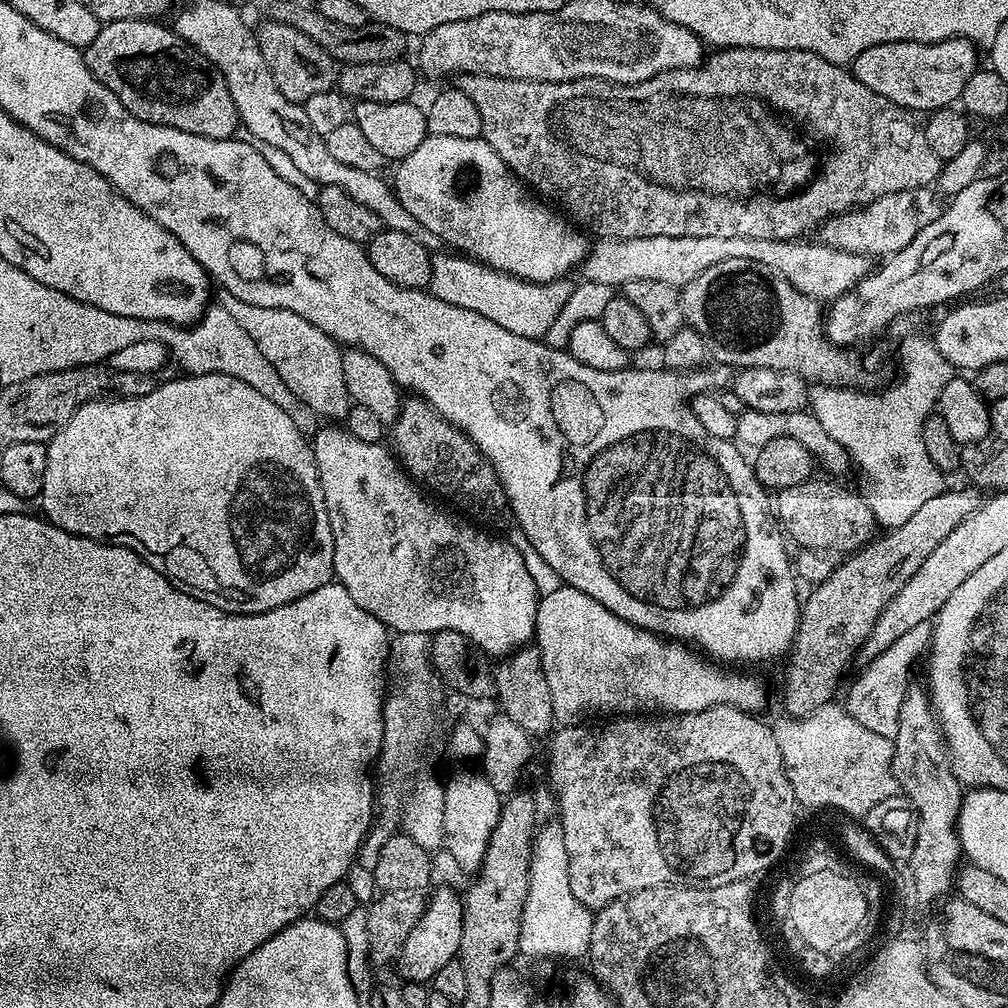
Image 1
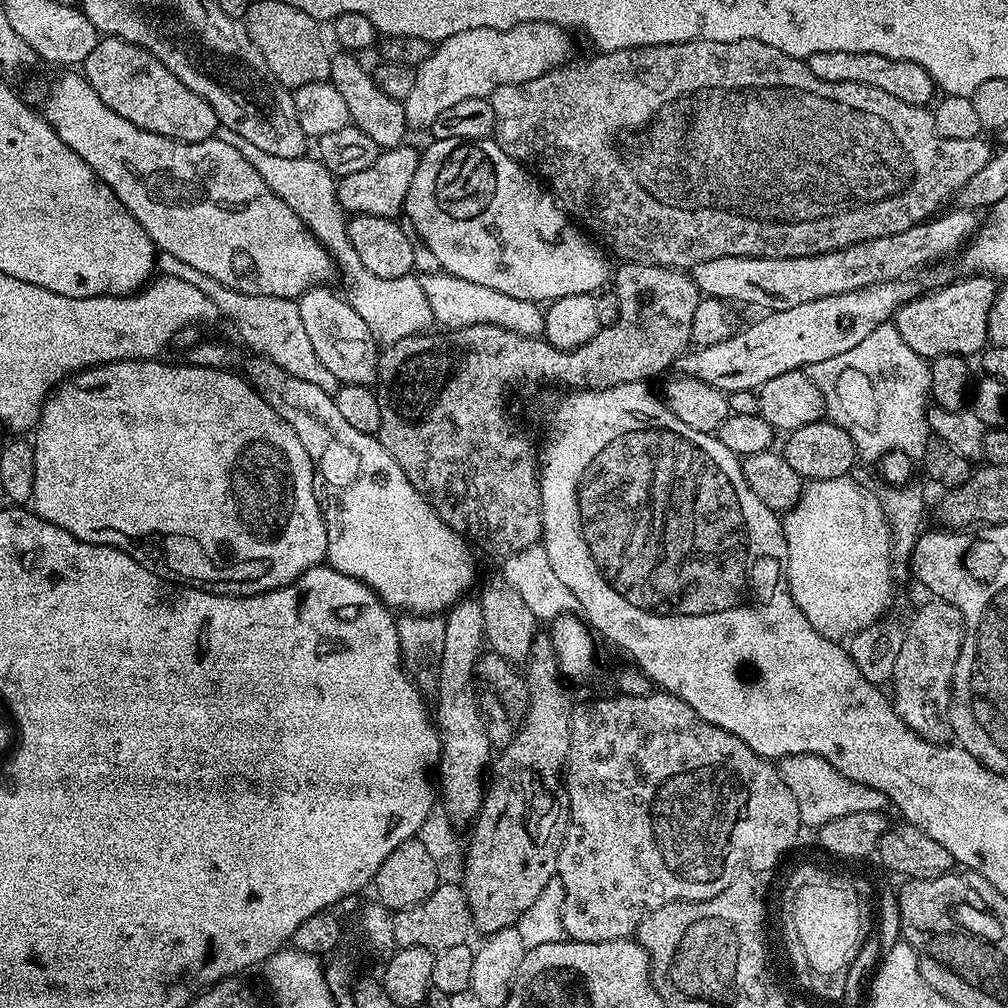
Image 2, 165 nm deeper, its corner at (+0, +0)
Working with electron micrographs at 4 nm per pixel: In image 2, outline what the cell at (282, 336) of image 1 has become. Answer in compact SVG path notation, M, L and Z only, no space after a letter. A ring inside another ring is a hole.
M160 252L157 255L157 269L165 276L181 278L190 286L198 287L202 294L206 294L214 302L217 313L232 322L239 336L252 348L250 350L255 355L264 356L274 362L282 370L286 370L288 376L301 378L302 381L313 383L314 386L319 386L327 393L335 395L340 383L334 378L334 374L319 361L314 346L311 345L310 337L303 329L302 318L298 314L295 301L274 298L270 295L242 294L222 282L215 281L202 270L179 261L174 254Z

